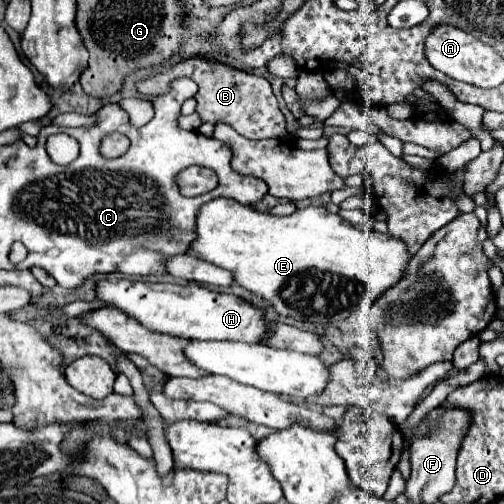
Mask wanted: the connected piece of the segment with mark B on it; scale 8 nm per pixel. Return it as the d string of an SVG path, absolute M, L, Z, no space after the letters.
M194 56L194 58L186 58L158 74L152 74L144 80L140 80L136 84L140 94L146 96L158 96L164 94L168 90L168 82L174 78L192 78L198 84L198 94L196 94L196 102L198 108L196 112L200 114L200 118L204 122L226 122L228 126L232 126L238 134L250 138L250 140L262 140L262 138L276 138L286 134L284 128L284 116L278 110L278 102L276 96L272 94L270 82L264 76L256 76L238 68L232 68L228 64L220 64L216 60L206 62L206 58Z

